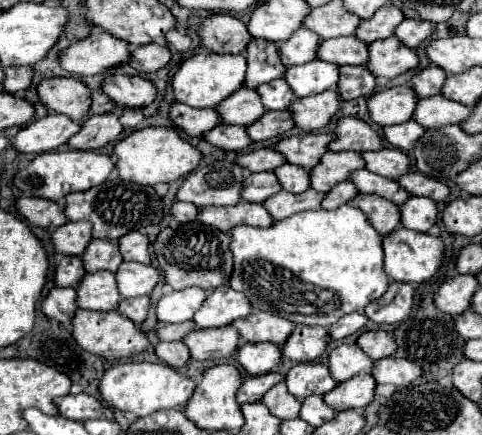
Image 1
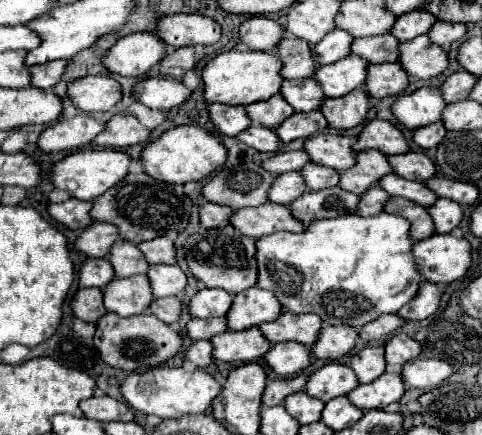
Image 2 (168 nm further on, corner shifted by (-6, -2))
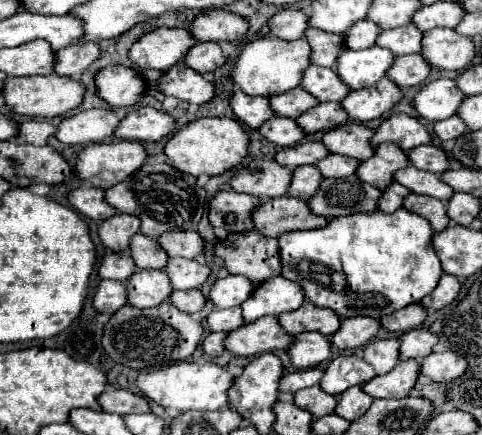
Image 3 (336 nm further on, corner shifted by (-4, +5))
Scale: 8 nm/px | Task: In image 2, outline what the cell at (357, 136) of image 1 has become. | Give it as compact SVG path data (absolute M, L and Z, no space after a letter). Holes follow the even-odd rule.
M372 119L364 125L364 131L360 133L354 149L378 149L384 155L402 155L410 151L410 145L396 125L392 125L390 121Z

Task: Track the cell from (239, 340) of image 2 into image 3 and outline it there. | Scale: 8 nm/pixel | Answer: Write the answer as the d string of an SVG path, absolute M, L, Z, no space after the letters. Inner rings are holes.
M266 316L228 332L224 346L234 356L258 356L272 350L286 350L290 340L292 336L280 328L278 318Z

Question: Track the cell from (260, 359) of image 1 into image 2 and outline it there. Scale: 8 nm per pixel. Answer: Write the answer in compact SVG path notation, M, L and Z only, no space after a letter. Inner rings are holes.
M288 341L288 343L276 343L268 355L266 355L268 365L272 367L272 371L280 377L292 377L298 371L306 369L312 361L312 351L296 341Z

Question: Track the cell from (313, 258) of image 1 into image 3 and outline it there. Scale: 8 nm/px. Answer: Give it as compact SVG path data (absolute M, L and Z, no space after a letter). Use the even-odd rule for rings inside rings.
M404 208L394 214L380 210L336 216L324 228L284 232L278 236L282 276L296 282L308 302L334 310L340 318L380 318L430 294L442 276L432 248L430 224Z

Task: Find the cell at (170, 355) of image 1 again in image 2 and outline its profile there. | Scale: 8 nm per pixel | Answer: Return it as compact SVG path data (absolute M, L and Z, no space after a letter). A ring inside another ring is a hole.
M196 341L190 349L186 349L184 357L196 367L208 367L212 363L212 341Z

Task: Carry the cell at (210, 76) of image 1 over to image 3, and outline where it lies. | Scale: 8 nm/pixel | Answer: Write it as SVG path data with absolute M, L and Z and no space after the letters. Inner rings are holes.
M258 38L242 46L240 54L236 56L236 62L232 66L230 78L240 90L248 96L274 96L282 94L286 90L292 90L300 84L302 72L306 66L310 66L310 46L306 40L294 40L286 42L280 38Z

